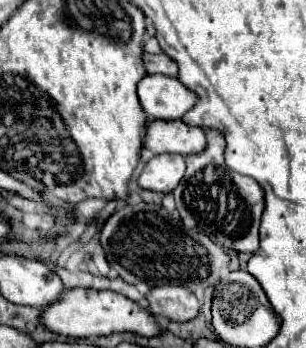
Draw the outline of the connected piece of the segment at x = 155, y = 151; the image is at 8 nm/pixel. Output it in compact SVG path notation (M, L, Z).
M155 119L147 123L143 141L145 148L141 150L140 162L146 163L151 157L165 153L201 153L205 149L205 131L201 127L191 127L183 121Z

